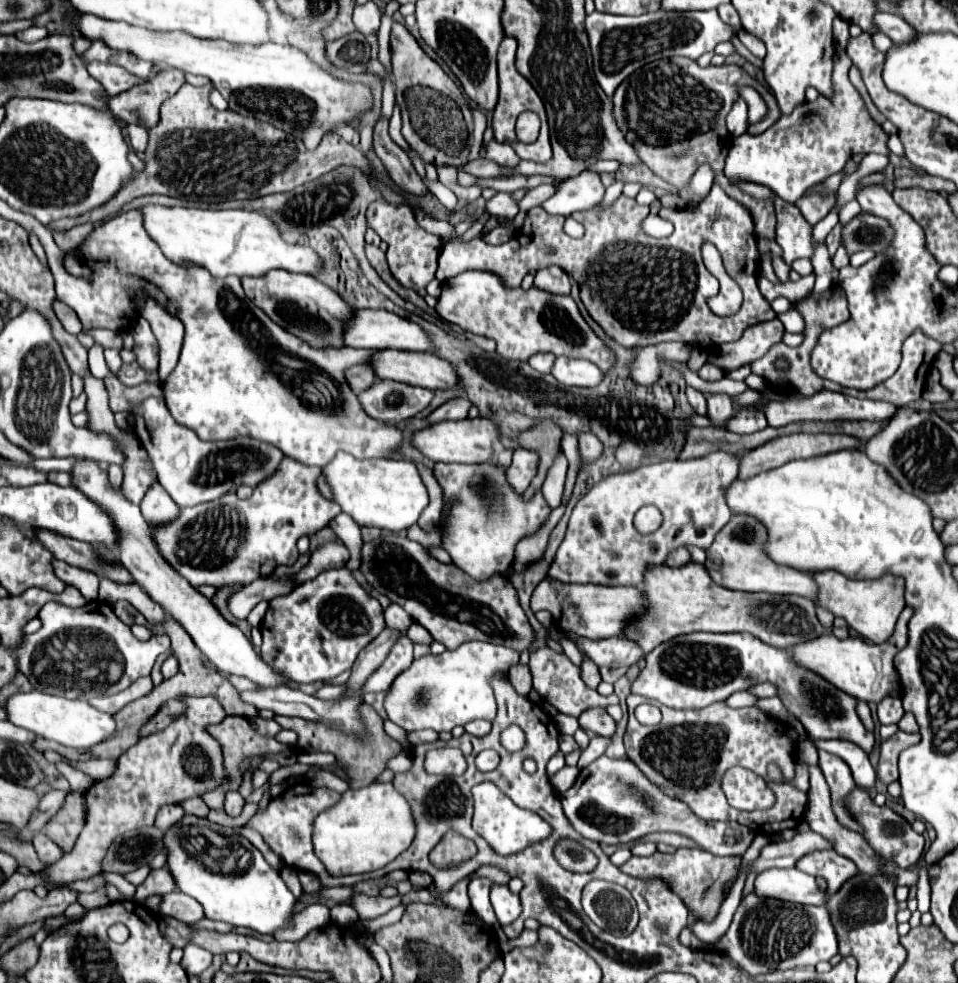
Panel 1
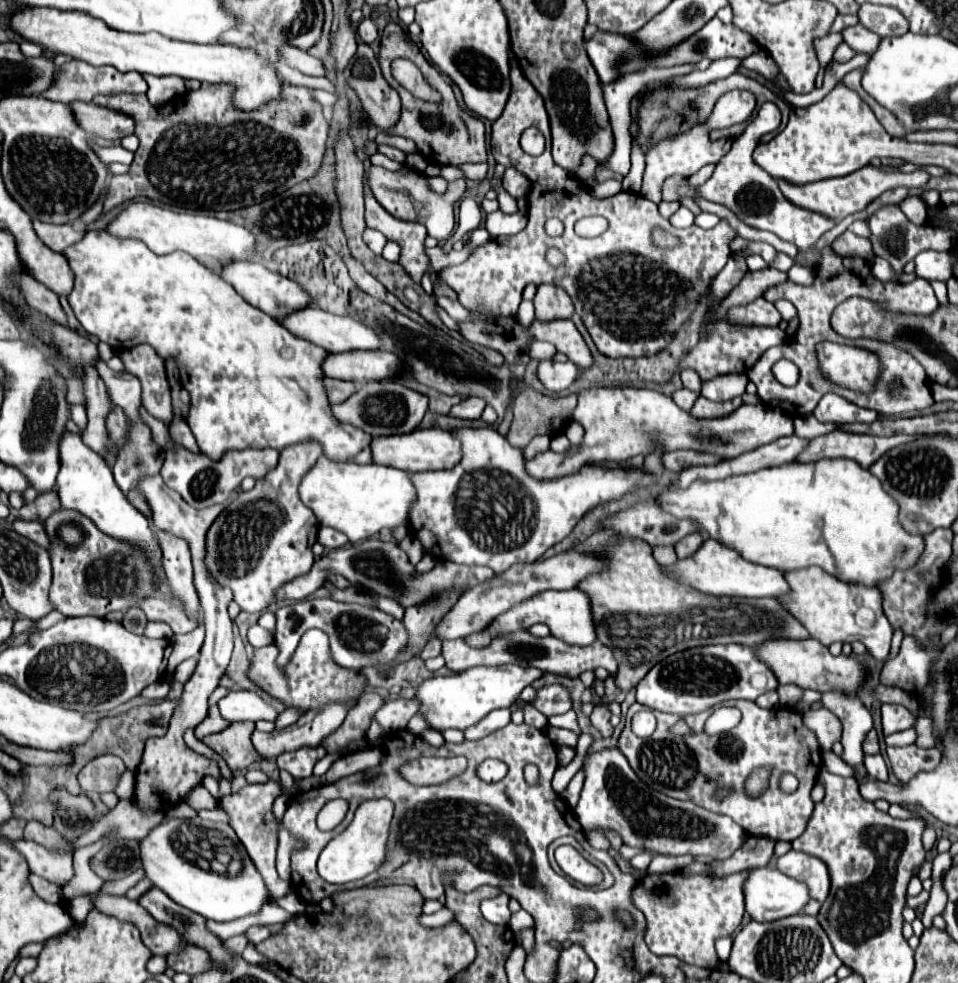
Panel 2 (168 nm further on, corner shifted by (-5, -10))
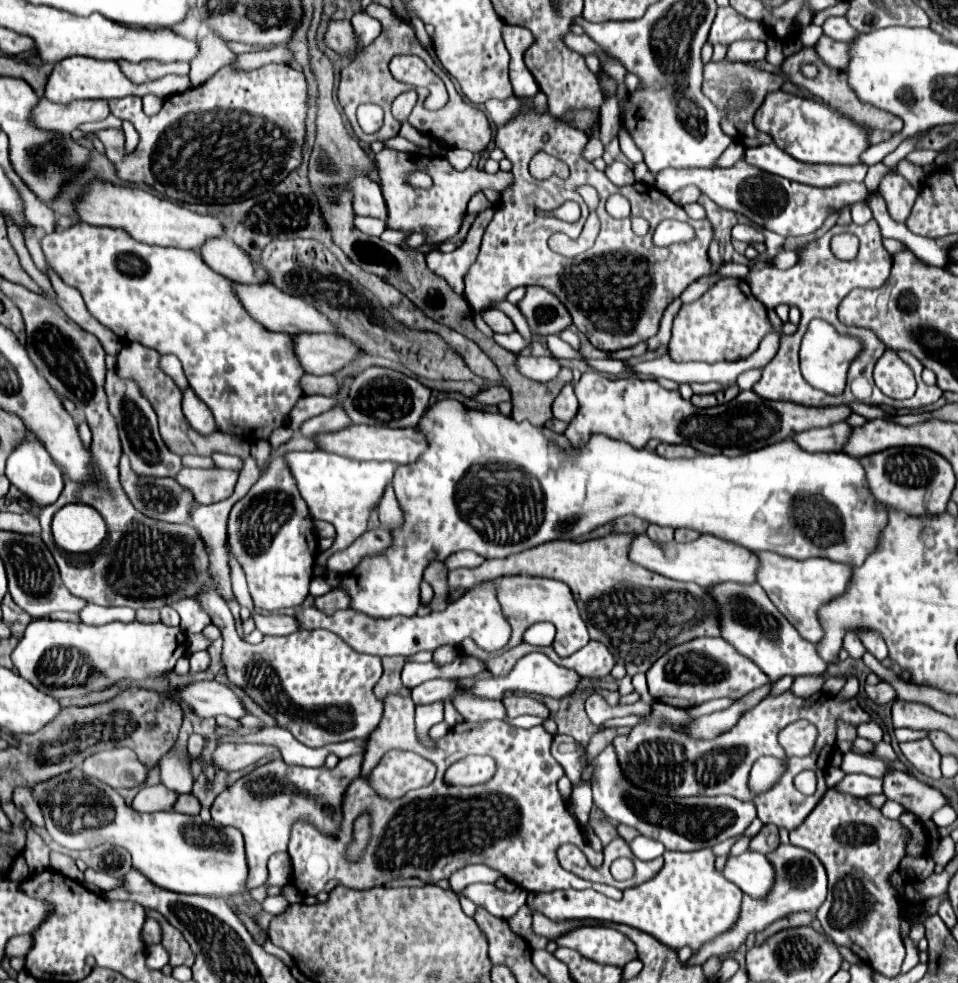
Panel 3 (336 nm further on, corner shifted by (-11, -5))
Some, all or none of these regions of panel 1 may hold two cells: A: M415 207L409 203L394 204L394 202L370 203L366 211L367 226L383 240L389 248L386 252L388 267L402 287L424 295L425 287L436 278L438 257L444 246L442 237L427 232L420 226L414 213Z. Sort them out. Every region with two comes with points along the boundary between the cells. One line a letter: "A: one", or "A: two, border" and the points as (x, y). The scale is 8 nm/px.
A: one

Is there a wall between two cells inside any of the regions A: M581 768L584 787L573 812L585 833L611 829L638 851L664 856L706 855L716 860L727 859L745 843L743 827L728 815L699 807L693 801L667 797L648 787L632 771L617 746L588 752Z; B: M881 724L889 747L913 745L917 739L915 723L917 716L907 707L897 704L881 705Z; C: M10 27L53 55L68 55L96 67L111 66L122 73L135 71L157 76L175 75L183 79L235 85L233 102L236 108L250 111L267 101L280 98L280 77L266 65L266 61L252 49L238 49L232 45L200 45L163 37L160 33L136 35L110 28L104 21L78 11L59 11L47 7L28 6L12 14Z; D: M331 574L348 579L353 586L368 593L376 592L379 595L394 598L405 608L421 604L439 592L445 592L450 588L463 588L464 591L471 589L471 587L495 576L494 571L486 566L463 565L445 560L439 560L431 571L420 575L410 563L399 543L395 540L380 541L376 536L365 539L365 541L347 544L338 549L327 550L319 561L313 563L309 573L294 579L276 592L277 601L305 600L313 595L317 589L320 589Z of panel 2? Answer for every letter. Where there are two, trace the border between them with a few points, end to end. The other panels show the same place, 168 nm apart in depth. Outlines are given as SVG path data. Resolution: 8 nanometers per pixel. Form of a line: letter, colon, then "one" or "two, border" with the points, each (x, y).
A: one
B: two, border (914, 728), (906, 728), (886, 736)
C: one
D: one

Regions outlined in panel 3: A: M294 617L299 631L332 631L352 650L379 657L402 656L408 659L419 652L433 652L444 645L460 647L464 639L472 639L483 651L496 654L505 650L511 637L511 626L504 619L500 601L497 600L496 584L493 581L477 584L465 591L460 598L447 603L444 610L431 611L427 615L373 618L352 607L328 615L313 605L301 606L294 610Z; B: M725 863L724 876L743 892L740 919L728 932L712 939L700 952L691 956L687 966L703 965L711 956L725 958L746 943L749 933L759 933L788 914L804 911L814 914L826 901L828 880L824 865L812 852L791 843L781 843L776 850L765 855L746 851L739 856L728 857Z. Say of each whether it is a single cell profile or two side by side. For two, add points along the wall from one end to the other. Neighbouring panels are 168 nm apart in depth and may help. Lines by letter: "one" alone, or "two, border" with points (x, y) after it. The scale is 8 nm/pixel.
A: one
B: two, border (765, 855), (775, 871), (775, 881), (767, 896), (753, 899), (743, 894)

